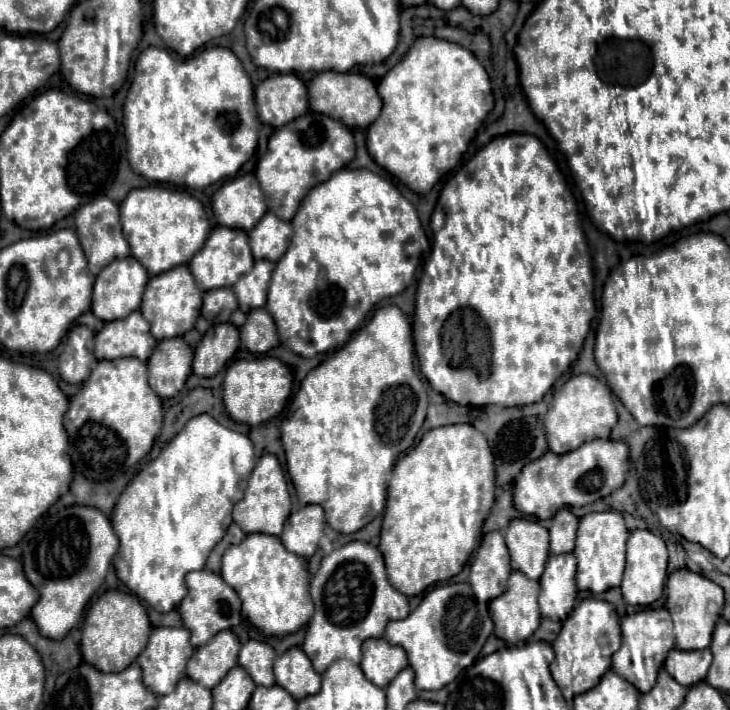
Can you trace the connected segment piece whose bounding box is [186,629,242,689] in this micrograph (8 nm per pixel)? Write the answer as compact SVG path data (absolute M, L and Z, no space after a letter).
M220 631L210 639L210 643L198 647L186 665L186 673L196 683L212 689L222 681L222 677L236 665L240 639L230 631Z

